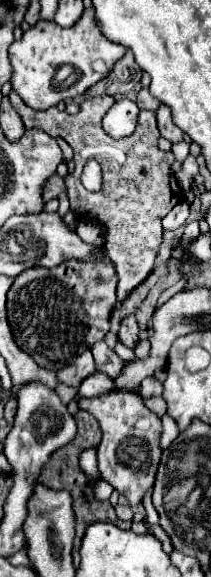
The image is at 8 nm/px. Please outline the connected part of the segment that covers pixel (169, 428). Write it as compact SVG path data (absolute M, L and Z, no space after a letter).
M165 414L163 418L163 436L161 436L161 448L167 448L177 436L179 436L179 426L177 426L177 422L169 416L169 414Z

